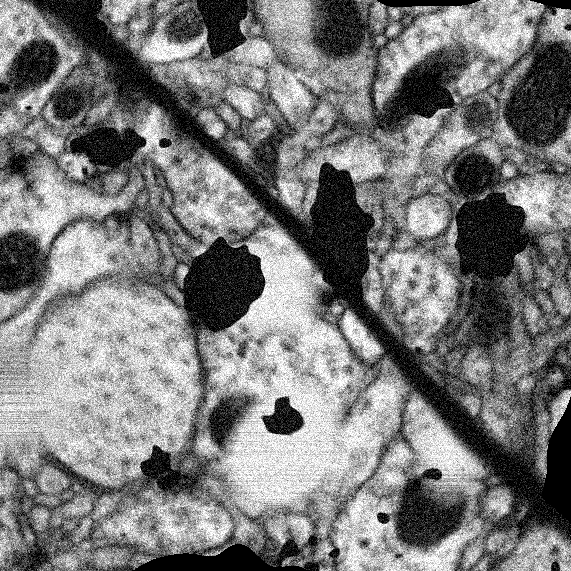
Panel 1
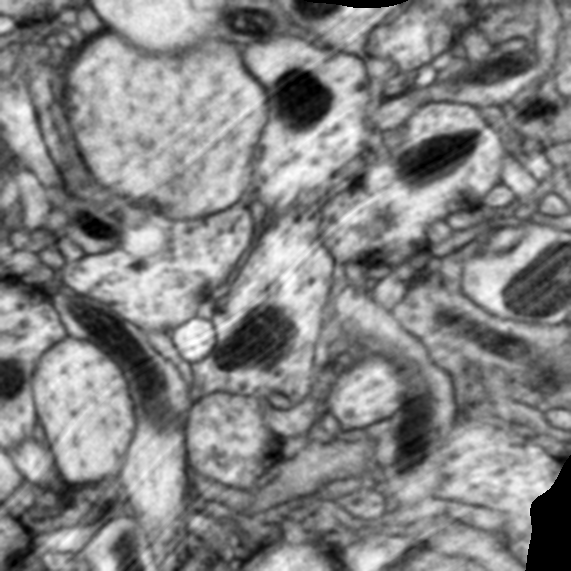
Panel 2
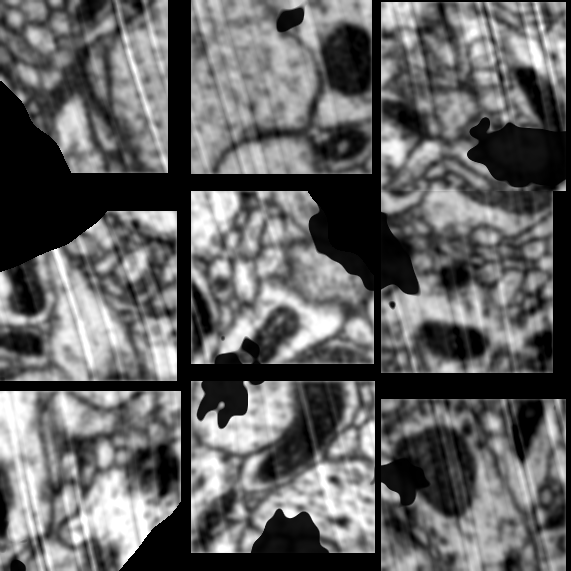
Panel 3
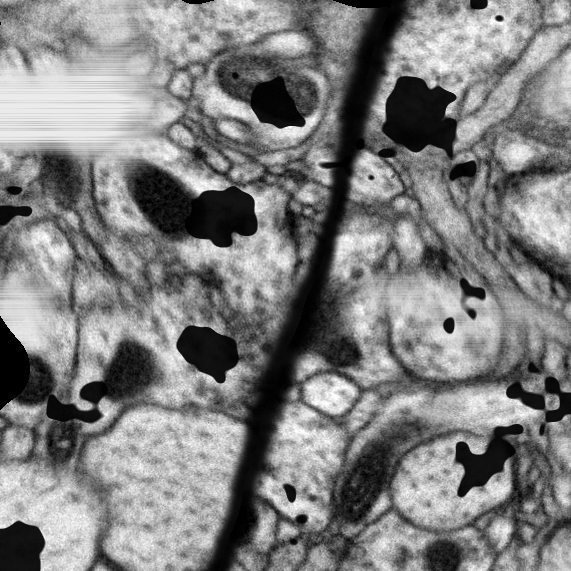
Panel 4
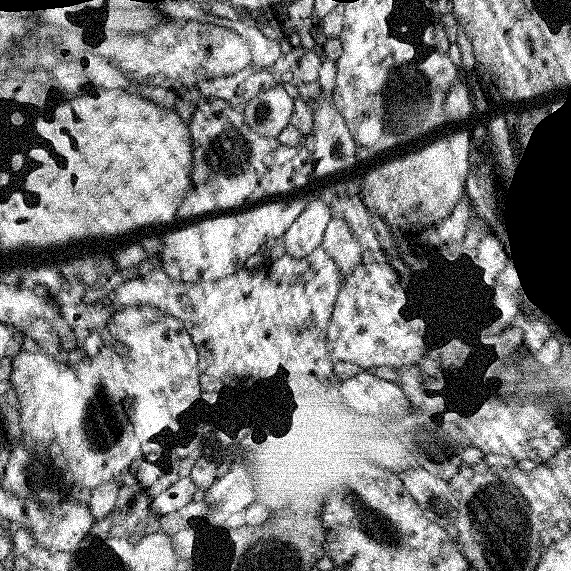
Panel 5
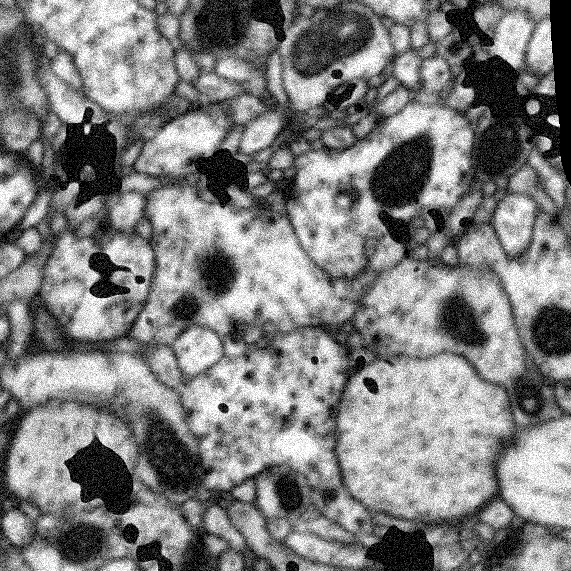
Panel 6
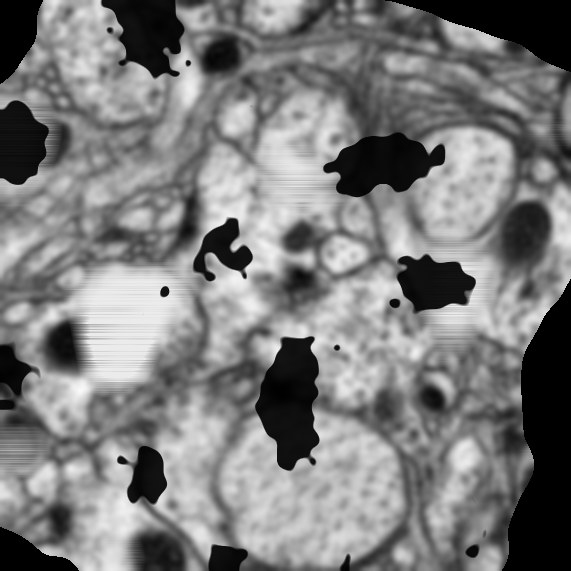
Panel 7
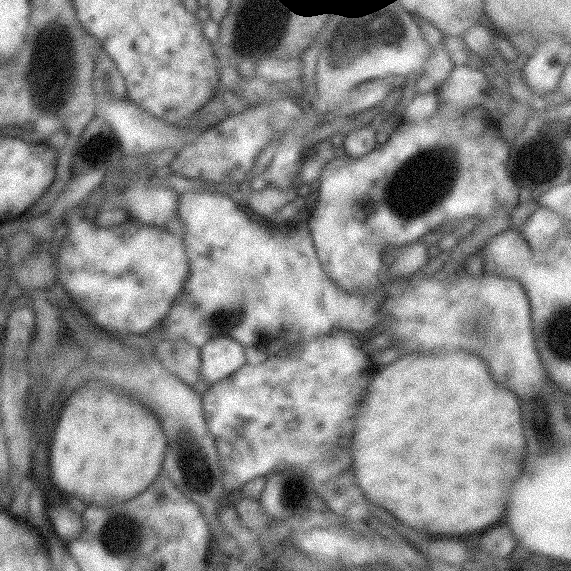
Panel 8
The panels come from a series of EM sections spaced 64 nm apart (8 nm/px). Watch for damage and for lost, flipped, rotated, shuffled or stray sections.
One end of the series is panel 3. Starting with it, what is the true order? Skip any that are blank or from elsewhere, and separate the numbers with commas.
3, 2, 4, 6, 8, 7, 5, 1

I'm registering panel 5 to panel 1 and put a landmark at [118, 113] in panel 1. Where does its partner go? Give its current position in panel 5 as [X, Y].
[40, 422]

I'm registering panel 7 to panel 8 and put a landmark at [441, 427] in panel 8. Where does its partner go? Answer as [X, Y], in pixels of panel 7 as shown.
[300, 484]

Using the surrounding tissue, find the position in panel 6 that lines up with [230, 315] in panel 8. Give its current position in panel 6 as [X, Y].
[199, 301]

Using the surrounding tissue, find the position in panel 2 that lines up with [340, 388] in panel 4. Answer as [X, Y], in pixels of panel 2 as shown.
[197, 348]

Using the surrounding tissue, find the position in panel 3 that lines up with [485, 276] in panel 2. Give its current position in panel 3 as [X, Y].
[448, 207]

